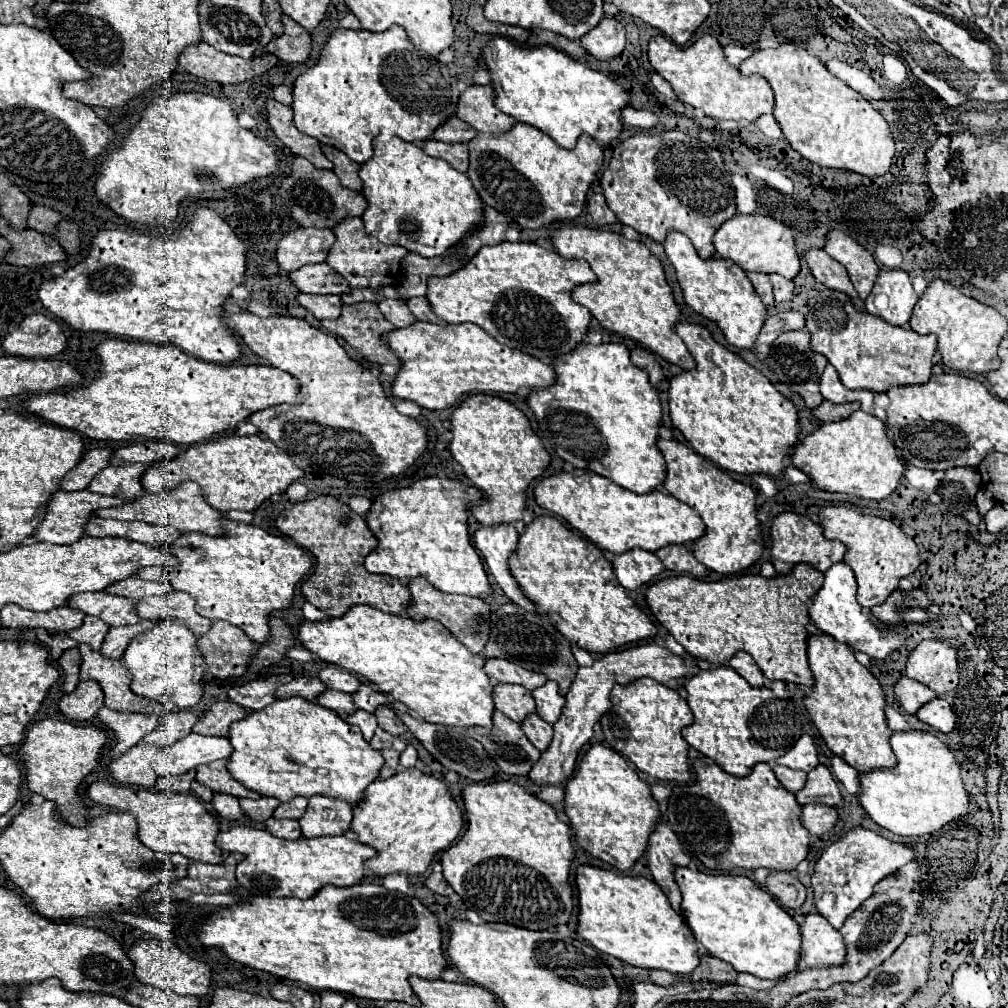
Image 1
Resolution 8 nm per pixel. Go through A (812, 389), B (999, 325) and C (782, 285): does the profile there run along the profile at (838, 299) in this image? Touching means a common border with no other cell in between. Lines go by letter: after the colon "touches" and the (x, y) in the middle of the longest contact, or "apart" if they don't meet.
A: touches (812, 348)
B: touches (928, 333)
C: apart

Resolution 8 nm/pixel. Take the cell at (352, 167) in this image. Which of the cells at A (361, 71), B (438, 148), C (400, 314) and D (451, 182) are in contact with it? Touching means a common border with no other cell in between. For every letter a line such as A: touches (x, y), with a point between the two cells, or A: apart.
A: touches (341, 151)
B: apart
C: apart
D: touches (359, 177)

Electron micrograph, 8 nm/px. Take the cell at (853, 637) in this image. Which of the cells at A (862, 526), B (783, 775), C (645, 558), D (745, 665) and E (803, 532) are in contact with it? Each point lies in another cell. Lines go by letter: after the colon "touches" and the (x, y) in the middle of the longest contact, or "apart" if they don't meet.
A: touches (855, 582)
B: apart
C: apart
D: apart
E: touches (831, 565)

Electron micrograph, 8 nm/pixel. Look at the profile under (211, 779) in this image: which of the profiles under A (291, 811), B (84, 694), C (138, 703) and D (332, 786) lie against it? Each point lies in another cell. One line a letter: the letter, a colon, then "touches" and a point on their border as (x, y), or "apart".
A: apart
B: apart
C: apart
D: touches (238, 781)

